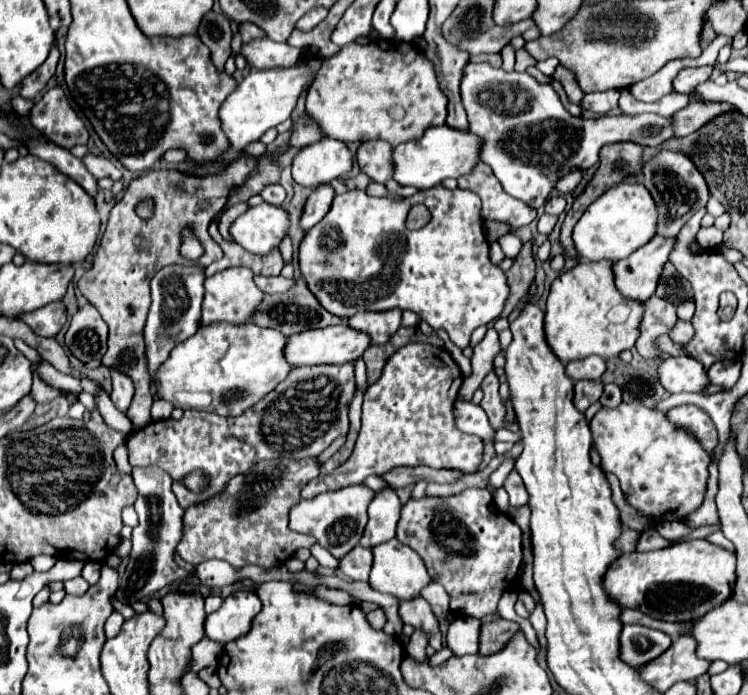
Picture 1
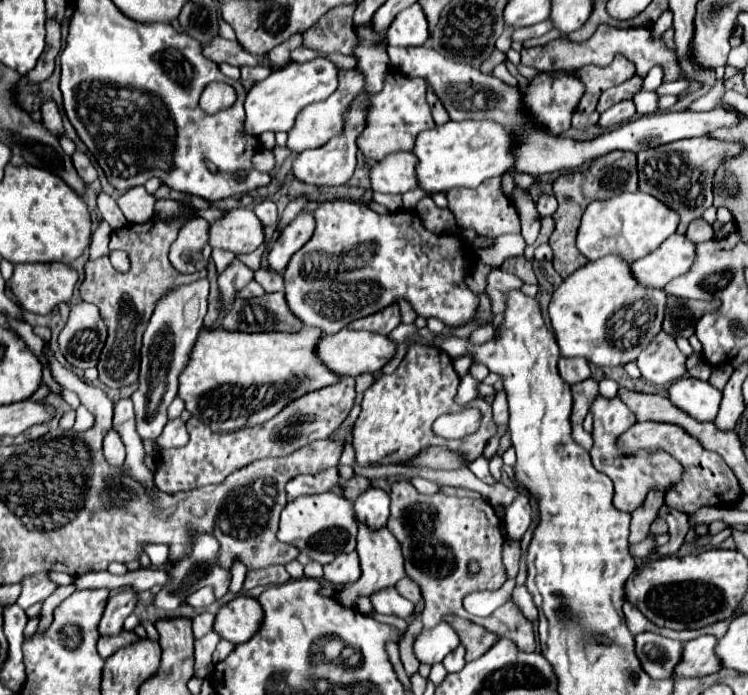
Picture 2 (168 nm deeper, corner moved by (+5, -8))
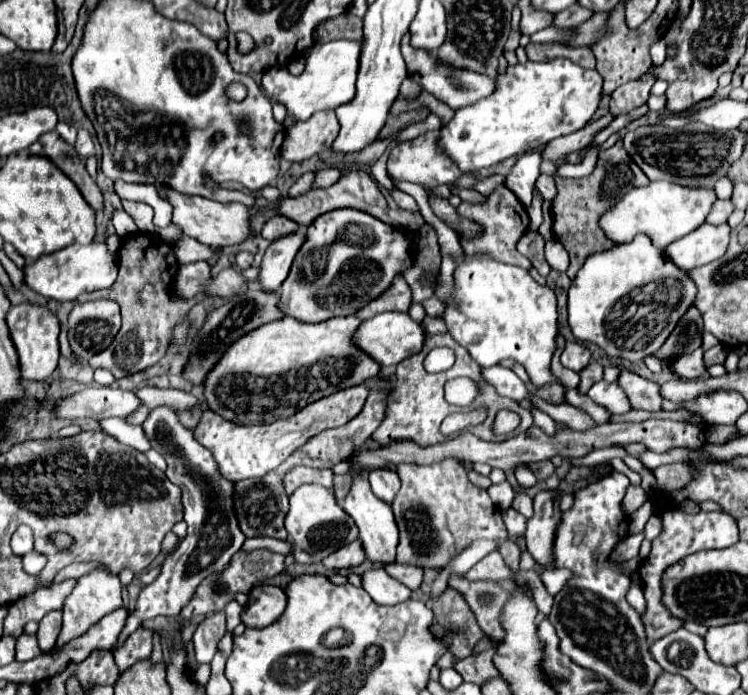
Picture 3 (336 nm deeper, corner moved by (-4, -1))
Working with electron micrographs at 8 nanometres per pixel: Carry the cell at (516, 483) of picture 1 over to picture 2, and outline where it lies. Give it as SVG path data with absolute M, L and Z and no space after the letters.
M520 493L508 507L506 507L506 517L504 517L504 537L506 539L522 539L526 529L532 523L532 507L528 503L526 493Z

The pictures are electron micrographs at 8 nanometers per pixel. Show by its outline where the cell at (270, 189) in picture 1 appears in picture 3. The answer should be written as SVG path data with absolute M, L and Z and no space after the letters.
M273 216L265 226L263 226L263 232L261 232L261 236L265 238L265 240L269 240L269 242L275 242L275 240L279 240L279 238L283 238L283 236L289 236L289 234L295 234L295 232L299 232L301 228L299 228L299 224L297 222L291 222L289 218L285 218L285 216Z

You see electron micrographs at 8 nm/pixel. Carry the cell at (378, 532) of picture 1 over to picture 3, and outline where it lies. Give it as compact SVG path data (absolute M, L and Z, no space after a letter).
M377 468L377 470L371 470L369 484L373 494L377 494L383 502L391 504L401 486L401 480L393 468Z

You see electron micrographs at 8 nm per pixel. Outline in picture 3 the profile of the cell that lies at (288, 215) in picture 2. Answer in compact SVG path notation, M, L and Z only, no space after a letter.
M323 168L317 172L313 188L327 188L327 186L335 184L339 180L339 176L341 176L341 168Z

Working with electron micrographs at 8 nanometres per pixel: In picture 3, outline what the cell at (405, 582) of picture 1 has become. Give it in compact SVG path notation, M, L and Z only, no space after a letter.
M359 470L355 476L353 476L353 482L351 482L351 490L349 494L345 496L345 502L343 502L343 510L355 520L357 528L359 528L359 538L363 542L363 550L367 554L369 560L373 562L383 562L383 564L391 564L395 562L395 548L397 548L397 542L399 542L399 530L395 526L395 520L393 520L393 510L387 502L379 500L373 492L371 492L371 486L369 486L369 480L367 480L369 472L367 470Z

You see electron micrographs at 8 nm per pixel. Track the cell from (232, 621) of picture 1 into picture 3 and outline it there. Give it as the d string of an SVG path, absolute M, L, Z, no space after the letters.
M257 584L249 592L249 602L243 608L241 620L249 628L265 628L273 624L287 606L287 594L279 586Z

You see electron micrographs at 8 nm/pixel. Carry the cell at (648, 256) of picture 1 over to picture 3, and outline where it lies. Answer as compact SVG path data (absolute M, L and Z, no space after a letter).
M703 224L691 234L675 240L665 248L665 254L681 266L681 270L693 270L721 258L729 246L729 224Z

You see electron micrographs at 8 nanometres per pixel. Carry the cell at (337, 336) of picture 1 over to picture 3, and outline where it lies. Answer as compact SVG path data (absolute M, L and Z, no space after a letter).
M385 312L385 314L377 314L375 318L371 320L365 320L357 334L355 334L355 342L357 346L361 346L361 350L365 350L367 354L371 354L371 358L375 358L383 368L393 368L397 366L399 362L403 362L405 358L417 354L423 344L425 344L425 328L411 320L409 314L405 312Z

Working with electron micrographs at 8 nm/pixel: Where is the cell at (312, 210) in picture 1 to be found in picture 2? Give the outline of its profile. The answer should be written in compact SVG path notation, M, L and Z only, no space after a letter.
M302 209L298 213L298 217L282 231L282 235L272 243L270 247L270 253L268 253L268 265L272 271L278 271L282 273L290 261L290 257L300 249L304 247L304 243L312 237L314 233L314 225L316 225L316 219L314 219L314 213Z

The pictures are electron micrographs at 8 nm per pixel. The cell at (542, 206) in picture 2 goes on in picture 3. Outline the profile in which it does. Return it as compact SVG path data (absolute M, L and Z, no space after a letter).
M539 174L535 188L543 194L543 198L545 198L545 200L553 200L553 198L555 198L555 194L557 194L555 180L553 180L553 176L549 176L549 174Z

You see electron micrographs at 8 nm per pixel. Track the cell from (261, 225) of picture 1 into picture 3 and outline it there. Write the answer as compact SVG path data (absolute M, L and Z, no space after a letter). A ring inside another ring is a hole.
M167 188L167 200L173 206L173 224L181 228L185 236L191 236L199 240L201 244L207 244L211 248L215 246L235 246L245 242L251 236L251 224L249 224L249 208L241 204L221 204L221 202L211 202L201 196L191 196L191 194L181 194L173 188ZM223 238L223 240L219 240ZM225 238L235 238L235 240L225 240Z

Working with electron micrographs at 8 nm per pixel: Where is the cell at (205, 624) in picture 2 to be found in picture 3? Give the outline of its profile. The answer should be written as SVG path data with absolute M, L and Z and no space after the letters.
M217 612L207 616L197 632L193 634L193 650L195 650L195 660L201 662L211 662L213 654L217 652L219 640L225 636L227 626L225 626L225 614Z

